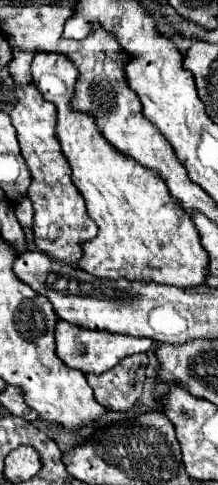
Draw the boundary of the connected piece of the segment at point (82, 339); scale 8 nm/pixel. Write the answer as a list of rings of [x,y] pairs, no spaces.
[[[58,321],[54,335],[56,335],[58,359],[66,367],[78,369],[84,375],[88,375],[88,373],[100,375],[100,373],[112,369],[122,357],[142,353],[152,347],[152,341],[146,337],[128,337],[128,335],[116,335],[116,333],[108,333],[108,331],[90,331],[90,329],[78,327],[78,325],[70,325],[68,321]]]

